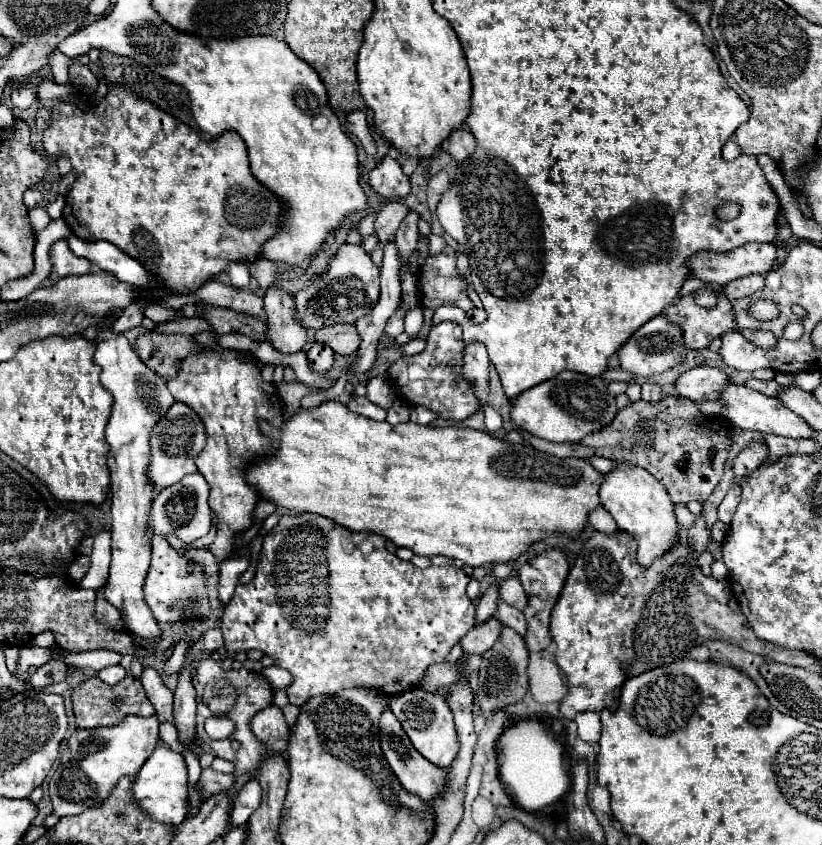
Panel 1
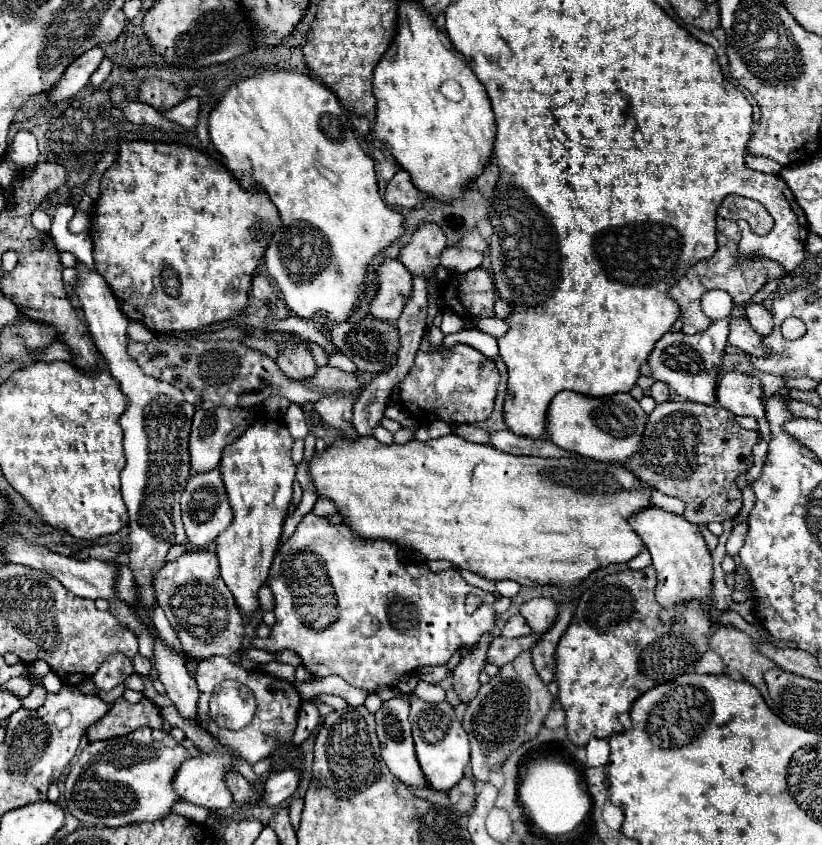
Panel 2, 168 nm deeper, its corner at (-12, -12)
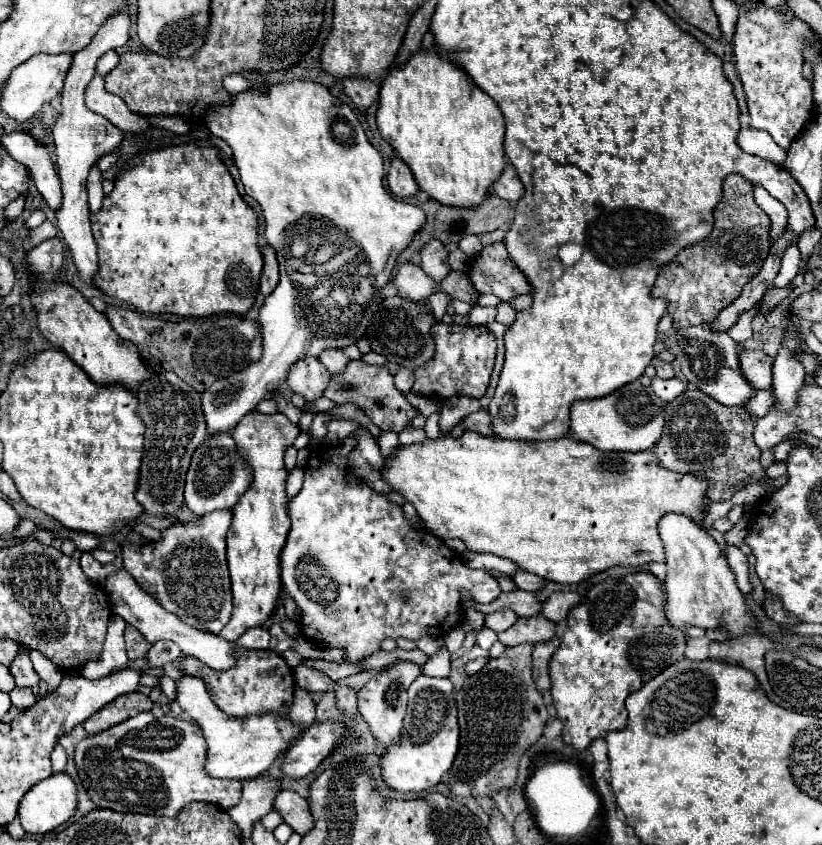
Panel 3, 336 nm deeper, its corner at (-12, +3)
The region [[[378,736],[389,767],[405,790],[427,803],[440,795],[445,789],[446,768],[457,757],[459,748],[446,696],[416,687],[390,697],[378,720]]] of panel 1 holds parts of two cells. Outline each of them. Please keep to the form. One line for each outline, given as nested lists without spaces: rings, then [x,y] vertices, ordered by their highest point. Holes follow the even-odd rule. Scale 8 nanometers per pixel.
[[[416,687],[390,697],[388,706],[399,719],[401,727],[405,730],[415,750],[423,758],[438,768],[448,768],[451,765],[457,757],[459,743],[453,713],[451,713],[446,696],[426,692],[421,687]]]
[[[389,706],[383,709],[383,713],[378,720],[378,736],[381,750],[389,763],[389,767],[391,767],[391,770],[393,770],[393,773],[405,790],[420,796],[421,800],[427,803],[430,803],[430,801],[440,795],[445,789],[447,769],[438,768],[438,766],[429,763],[426,758],[423,758],[415,750],[405,730],[401,727],[399,719],[395,717]]]

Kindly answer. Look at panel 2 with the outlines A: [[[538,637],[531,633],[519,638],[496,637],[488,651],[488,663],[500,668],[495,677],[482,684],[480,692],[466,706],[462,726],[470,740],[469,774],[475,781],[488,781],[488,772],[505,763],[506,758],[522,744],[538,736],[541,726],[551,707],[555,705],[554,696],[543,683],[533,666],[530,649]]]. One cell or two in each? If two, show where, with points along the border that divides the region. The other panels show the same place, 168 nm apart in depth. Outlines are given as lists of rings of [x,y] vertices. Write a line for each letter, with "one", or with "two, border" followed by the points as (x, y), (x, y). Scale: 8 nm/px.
A: two, border (529, 650), (521, 651), (500, 668)

